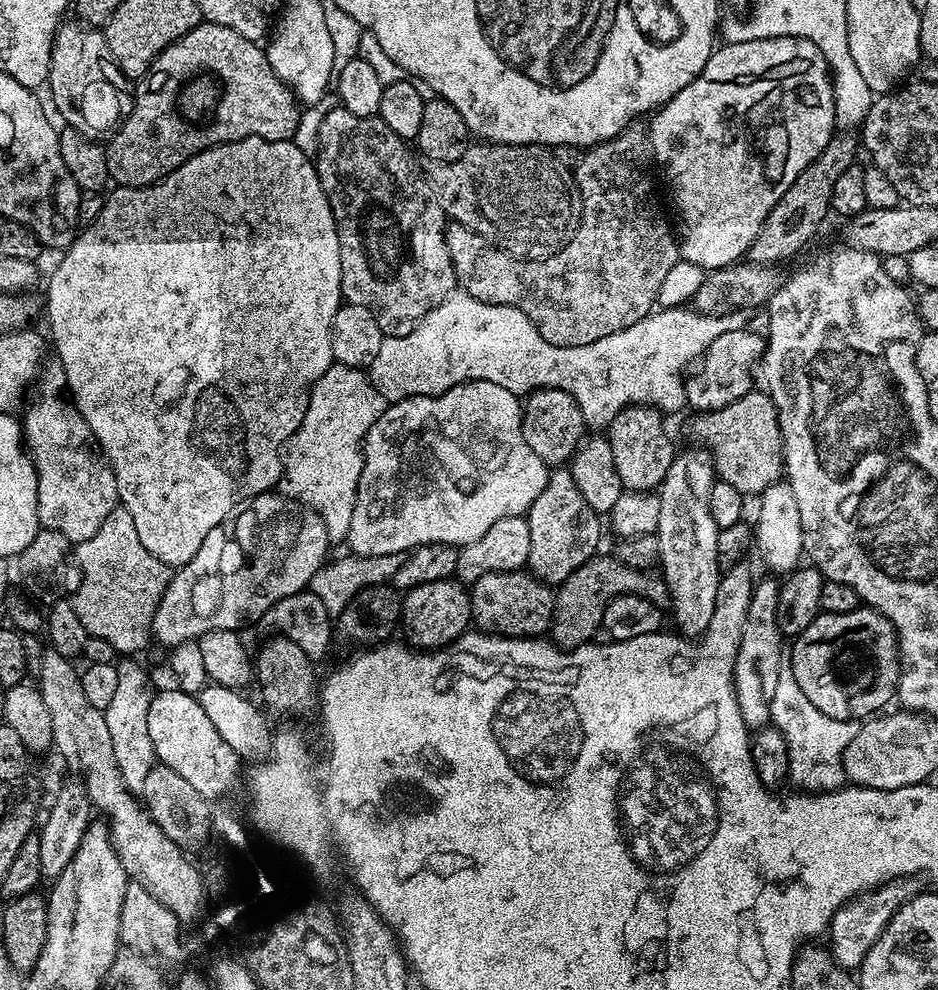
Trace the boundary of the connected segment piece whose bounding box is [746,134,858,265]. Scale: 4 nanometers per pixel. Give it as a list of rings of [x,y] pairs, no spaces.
[[[833,135],[830,143],[822,150],[822,154],[814,158],[814,162],[810,162],[810,166],[806,166],[806,170],[802,170],[802,174],[794,178],[790,190],[786,190],[786,194],[778,198],[774,210],[770,210],[770,214],[762,222],[758,238],[754,238],[754,242],[748,247],[746,256],[751,263],[777,265],[780,260],[796,255],[811,242],[812,235],[820,228],[820,223],[830,216],[830,194],[834,190],[834,182],[840,177],[842,170],[857,163],[858,140],[852,136],[855,135]]]

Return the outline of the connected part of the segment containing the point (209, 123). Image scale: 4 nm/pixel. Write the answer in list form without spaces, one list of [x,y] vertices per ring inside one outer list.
[[[202,22],[162,50],[147,76],[135,85],[130,114],[111,133],[106,144],[108,175],[125,188],[146,188],[169,176],[191,156],[215,148],[217,144],[235,144],[248,136],[292,140],[292,131],[300,124],[300,111],[295,92],[274,74],[267,51],[257,41],[242,38],[242,34],[226,26]]]

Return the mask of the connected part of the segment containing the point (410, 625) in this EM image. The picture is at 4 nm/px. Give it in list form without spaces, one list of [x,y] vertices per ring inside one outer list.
[[[455,578],[435,580],[417,588],[407,589],[402,600],[403,612],[402,628],[408,631],[407,639],[417,649],[435,650],[454,643],[459,636],[469,631],[472,620],[472,597],[469,589]]]

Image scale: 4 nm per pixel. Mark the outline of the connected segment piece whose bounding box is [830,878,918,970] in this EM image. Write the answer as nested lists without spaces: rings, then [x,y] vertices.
[[[912,878],[889,880],[875,890],[860,893],[859,896],[848,901],[840,907],[832,918],[830,933],[832,944],[830,951],[833,958],[844,968],[849,970],[859,969],[861,962],[866,958],[870,946],[878,942],[882,930],[890,922],[890,918],[907,900],[913,900],[918,895],[917,881]]]

